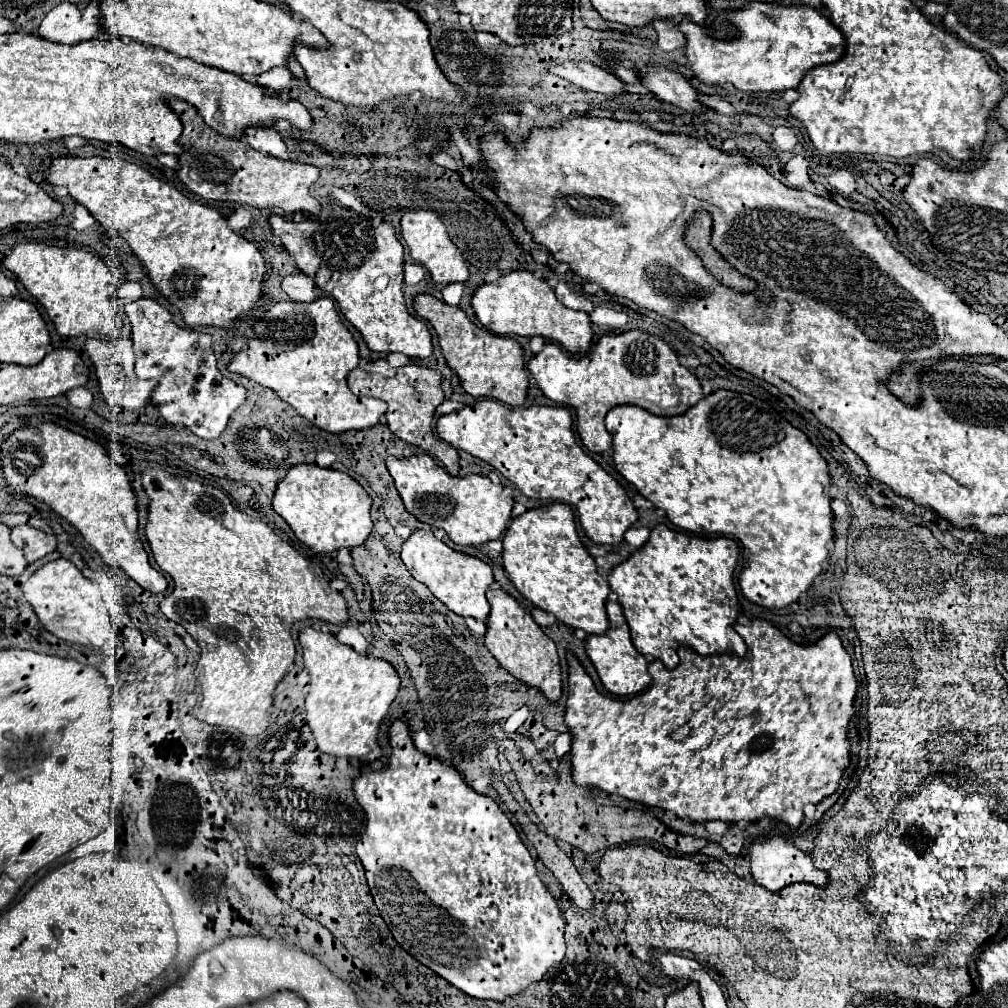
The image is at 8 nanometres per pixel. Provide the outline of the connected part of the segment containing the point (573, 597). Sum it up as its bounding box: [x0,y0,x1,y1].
[503,503,609,635]

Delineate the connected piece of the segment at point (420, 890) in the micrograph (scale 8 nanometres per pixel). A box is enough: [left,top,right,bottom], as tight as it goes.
[353,719,565,1001]

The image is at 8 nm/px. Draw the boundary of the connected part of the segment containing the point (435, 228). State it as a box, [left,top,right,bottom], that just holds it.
[401,211,469,285]

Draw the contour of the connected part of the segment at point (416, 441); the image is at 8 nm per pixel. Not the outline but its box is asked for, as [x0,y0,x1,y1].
[347,359,459,477]

